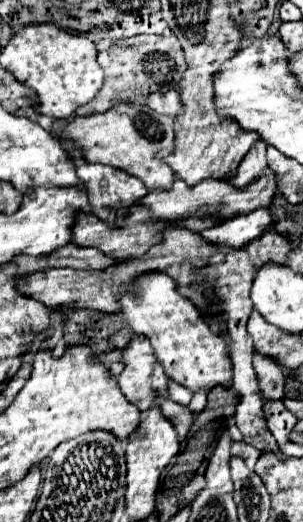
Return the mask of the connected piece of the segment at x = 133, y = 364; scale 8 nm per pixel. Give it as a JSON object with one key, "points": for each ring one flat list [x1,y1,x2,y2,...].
{"points":[[134,337,124,351,124,371,118,377,120,391,140,411,152,405,154,395,168,396,168,377,146,337]]}

